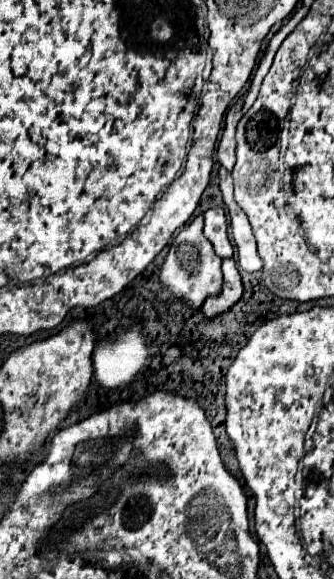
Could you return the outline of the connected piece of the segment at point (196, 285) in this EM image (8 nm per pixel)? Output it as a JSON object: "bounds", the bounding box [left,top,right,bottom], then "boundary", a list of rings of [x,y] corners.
{"bounds":[159,215,221,311],"boundary":[[[197,215],[173,239],[165,263],[159,271],[159,283],[163,289],[171,291],[173,299],[187,303],[187,307],[193,311],[201,309],[207,297],[217,297],[221,293],[221,259],[215,255],[211,241],[207,241],[203,235],[203,215]]]}

